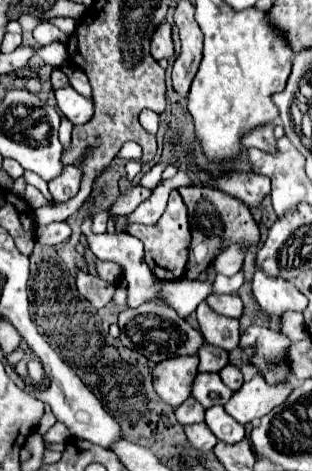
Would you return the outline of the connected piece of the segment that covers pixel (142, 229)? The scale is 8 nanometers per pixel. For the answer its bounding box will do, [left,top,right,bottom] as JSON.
[124,189,192,281]

